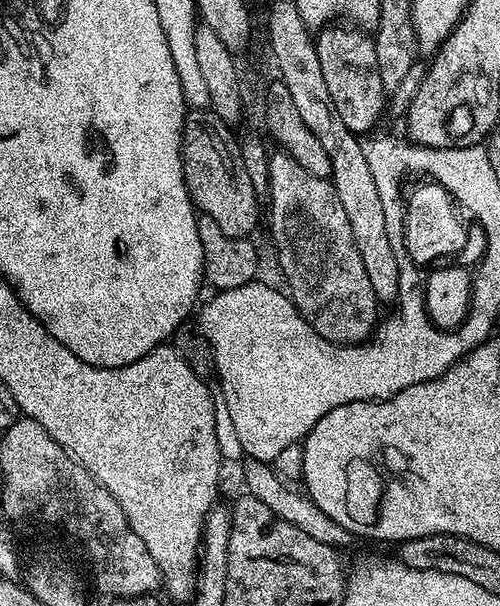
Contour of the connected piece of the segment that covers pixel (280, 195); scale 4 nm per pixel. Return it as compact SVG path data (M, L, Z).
M285 152L271 153L268 180L270 230L274 233L278 262L282 265L282 274L286 277L287 284L290 285L288 294L294 299L294 306L321 338L327 338L337 346L365 343L379 325L380 303L374 295L372 280L368 280L368 272L364 272L364 260L360 260L360 252L352 236L352 224L348 224L348 212L344 212L344 204L340 204L340 196L336 196L333 182L329 177L321 178L308 172L308 168L304 168L292 155Z

